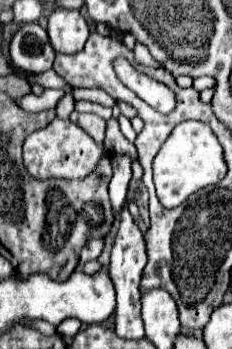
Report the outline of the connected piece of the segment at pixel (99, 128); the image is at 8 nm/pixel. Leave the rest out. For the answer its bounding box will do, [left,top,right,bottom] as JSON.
[75,113,107,141]

